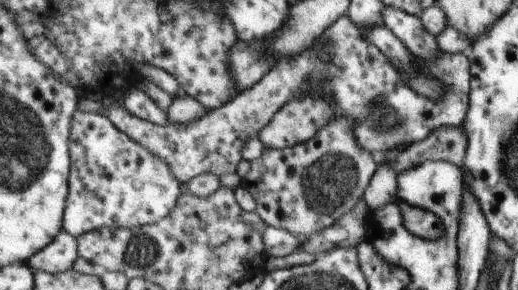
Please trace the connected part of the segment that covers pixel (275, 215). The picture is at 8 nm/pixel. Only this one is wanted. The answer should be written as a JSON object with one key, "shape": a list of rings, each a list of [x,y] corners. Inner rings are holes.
{"shape":[[[336,118],[328,126],[321,128],[309,142],[282,149],[266,148],[261,159],[250,163],[250,171],[242,180],[241,186],[251,192],[257,204],[255,212],[267,225],[285,229],[303,242],[309,236],[336,224],[341,216],[351,212],[357,202],[364,198],[373,176],[379,171],[379,162],[373,158],[373,154],[361,148],[355,138],[353,126],[353,118]]]}

